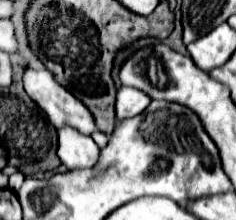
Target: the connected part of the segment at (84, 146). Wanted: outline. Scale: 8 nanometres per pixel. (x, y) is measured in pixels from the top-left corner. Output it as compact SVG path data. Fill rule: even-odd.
M74 128L58 130L58 156L70 170L94 168L100 160L100 148L90 136L74 132Z

